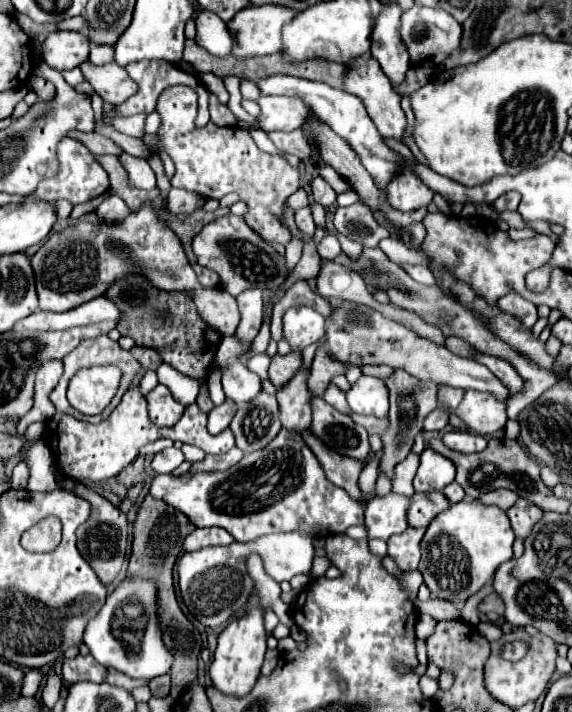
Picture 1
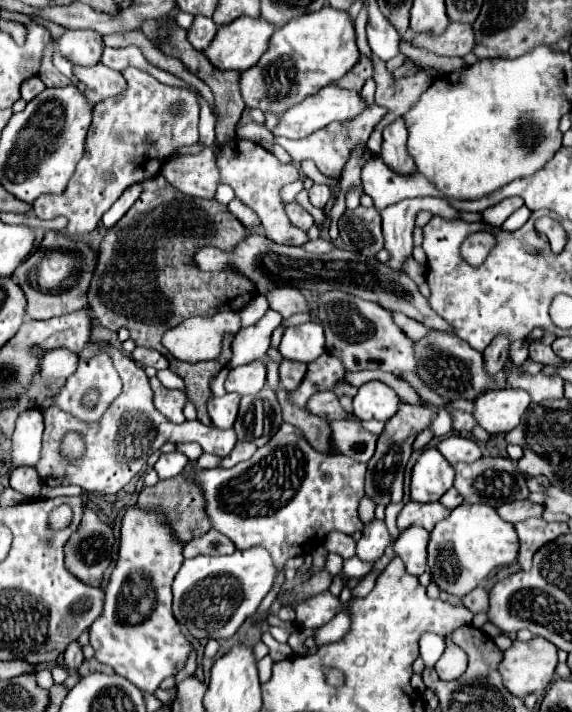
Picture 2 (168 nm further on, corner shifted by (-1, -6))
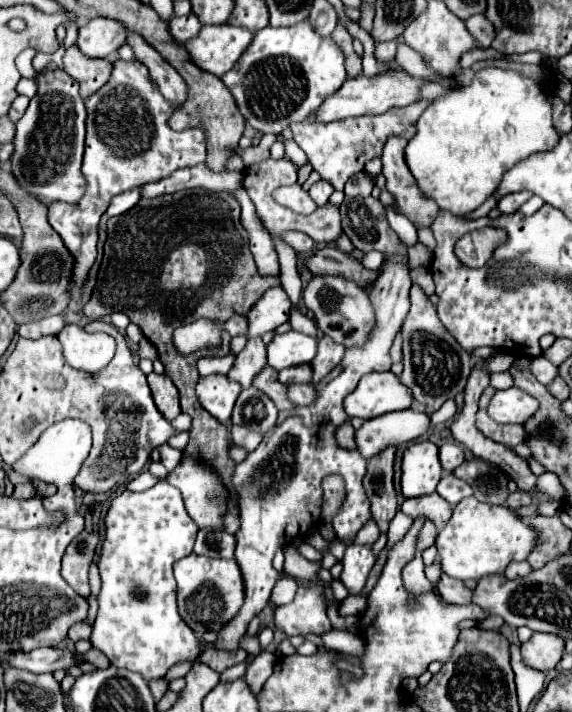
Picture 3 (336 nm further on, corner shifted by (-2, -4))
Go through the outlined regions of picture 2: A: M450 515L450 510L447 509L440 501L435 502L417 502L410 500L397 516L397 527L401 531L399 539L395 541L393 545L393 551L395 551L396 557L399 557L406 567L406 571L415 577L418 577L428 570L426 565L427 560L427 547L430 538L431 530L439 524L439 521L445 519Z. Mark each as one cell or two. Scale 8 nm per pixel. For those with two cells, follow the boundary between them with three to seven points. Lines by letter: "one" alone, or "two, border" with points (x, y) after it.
A: two, border (401, 531), (408, 526), (417, 525), (429, 532)

